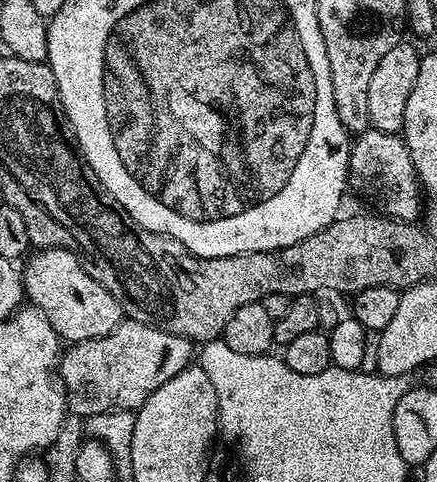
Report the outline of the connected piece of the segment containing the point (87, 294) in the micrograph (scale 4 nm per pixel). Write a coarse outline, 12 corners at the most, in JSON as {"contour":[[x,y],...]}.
{"contour":[[65,248],[22,268],[25,297],[61,341],[102,338],[125,319]]}

